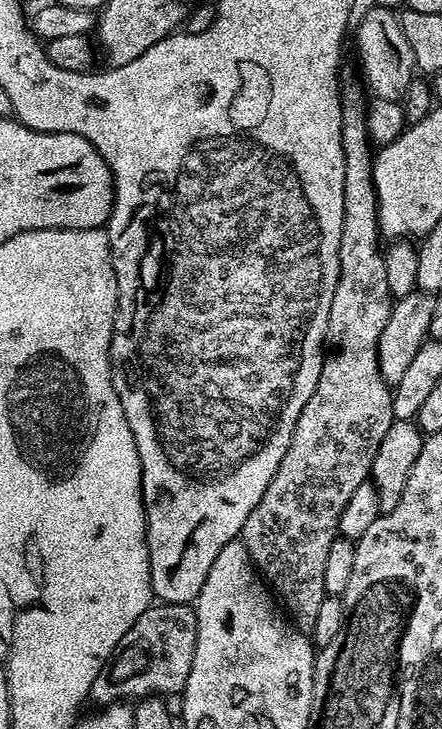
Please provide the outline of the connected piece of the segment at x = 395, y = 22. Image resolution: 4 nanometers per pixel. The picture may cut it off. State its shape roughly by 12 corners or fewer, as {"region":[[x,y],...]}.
{"region":[[373,8],[356,30],[375,99],[399,103],[414,53],[391,9]]}

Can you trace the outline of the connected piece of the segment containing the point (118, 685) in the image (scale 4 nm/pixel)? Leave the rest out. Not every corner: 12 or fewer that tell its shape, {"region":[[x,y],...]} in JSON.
{"region":[[153,603],[94,678],[103,706],[183,693],[196,609]]}

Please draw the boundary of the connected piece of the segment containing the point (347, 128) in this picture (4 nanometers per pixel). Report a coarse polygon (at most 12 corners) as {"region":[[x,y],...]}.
{"region":[[345,83],[322,374],[242,533],[311,630],[350,494],[394,419],[394,297],[366,99]]}

